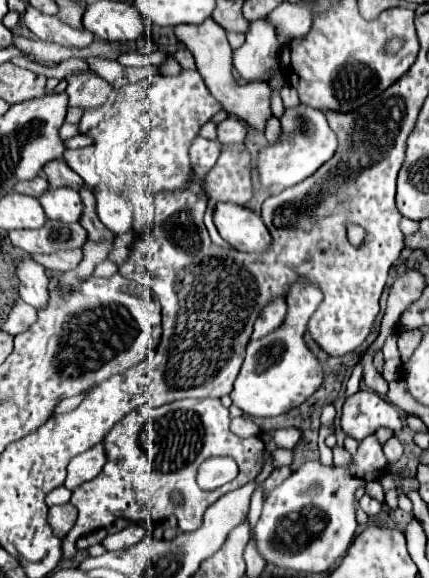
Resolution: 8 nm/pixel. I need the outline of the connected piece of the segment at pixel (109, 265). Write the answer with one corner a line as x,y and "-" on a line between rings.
110,259
96,265
96,275
100,275
100,277
112,277
114,273
118,273
118,265
112,263

